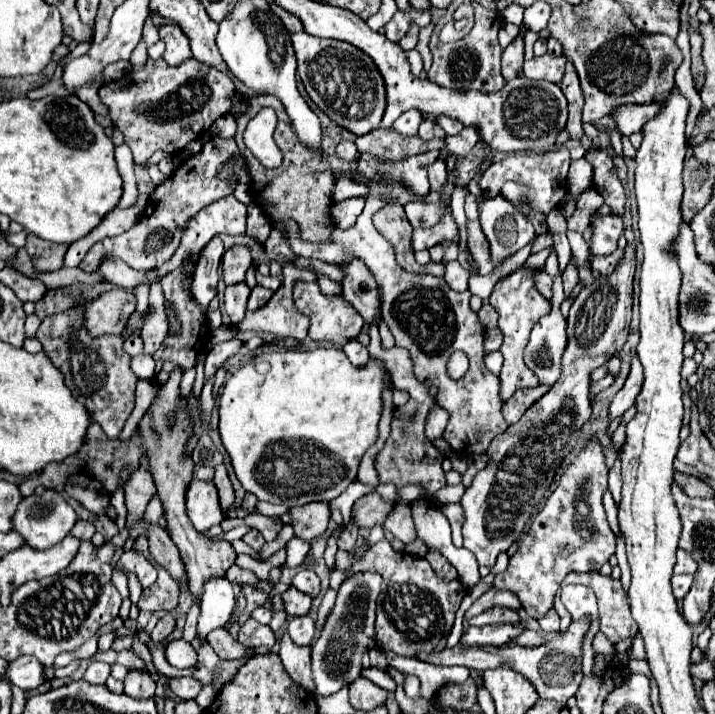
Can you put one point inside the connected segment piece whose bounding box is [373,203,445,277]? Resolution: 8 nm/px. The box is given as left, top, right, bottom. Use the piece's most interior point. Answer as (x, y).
(390, 221)

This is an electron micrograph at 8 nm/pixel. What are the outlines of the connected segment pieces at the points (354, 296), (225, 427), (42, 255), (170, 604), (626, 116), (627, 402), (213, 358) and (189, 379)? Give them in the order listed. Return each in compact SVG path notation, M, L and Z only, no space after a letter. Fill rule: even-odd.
M357 259L347 263L343 271L347 273L343 279L343 297L361 313L365 323L371 325L379 315L379 293L373 283L373 275L369 275L365 265L357 263Z
M315 349L315 351L283 351L283 353L267 353L255 357L251 363L241 367L223 387L223 393L219 397L219 437L223 441L223 447L227 449L231 457L231 465L235 469L235 475L243 489L247 493L253 493L259 501L269 503L283 503L289 509L297 505L305 505L311 501L331 501L333 497L339 497L345 487L355 481L357 467L363 457L363 453L377 441L377 423L381 417L381 391L383 391L383 375L385 365L379 359L371 359L367 367L357 369L349 363L345 353L341 349Z
M29 233L25 249L27 249L27 253L31 253L35 271L47 273L47 271L57 271L63 267L63 257L65 257L67 245L49 243L49 241Z
M155 567L155 569L159 571L159 577L151 587L143 589L139 607L141 611L173 611L179 599L179 585L169 575L167 569L163 567Z
M647 103L647 105L633 105L633 107L619 107L613 117L615 125L623 135L631 135L641 131L641 127L653 119L661 109L661 103Z
M637 355L631 361L631 373L623 385L623 389L615 395L613 403L611 403L611 419L619 417L621 413L625 413L631 405L635 405L635 399L641 391L641 383L643 383L643 371L641 371L641 361L637 359Z
M237 339L217 343L217 345L207 353L207 359L205 359L205 379L213 377L213 375L217 373L217 369L223 365L223 361L229 359L231 355L235 355L241 345L243 345L243 343L237 341Z
M195 369L185 371L180 383L180 393L183 398L189 399L191 389L193 389L193 381L195 381Z

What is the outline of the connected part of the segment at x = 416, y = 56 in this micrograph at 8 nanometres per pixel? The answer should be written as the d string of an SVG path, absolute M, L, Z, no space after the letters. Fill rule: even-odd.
M412 49L412 50L406 51L405 53L411 65L411 70L413 74L416 77L419 77L423 69L423 61L419 52L416 49Z

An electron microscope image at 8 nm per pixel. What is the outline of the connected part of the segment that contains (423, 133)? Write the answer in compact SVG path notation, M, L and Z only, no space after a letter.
M423 119L419 125L419 137L425 141L431 141L435 137L445 139L445 131L441 131L441 127L437 123L433 123L431 119Z

